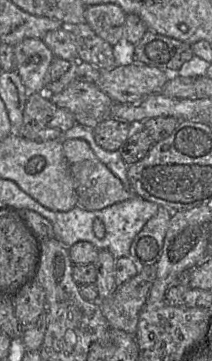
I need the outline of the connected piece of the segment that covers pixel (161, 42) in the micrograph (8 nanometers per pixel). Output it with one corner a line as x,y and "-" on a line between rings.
147,31
135,45
134,63
143,63
169,73
177,73
193,56
190,44
154,31

